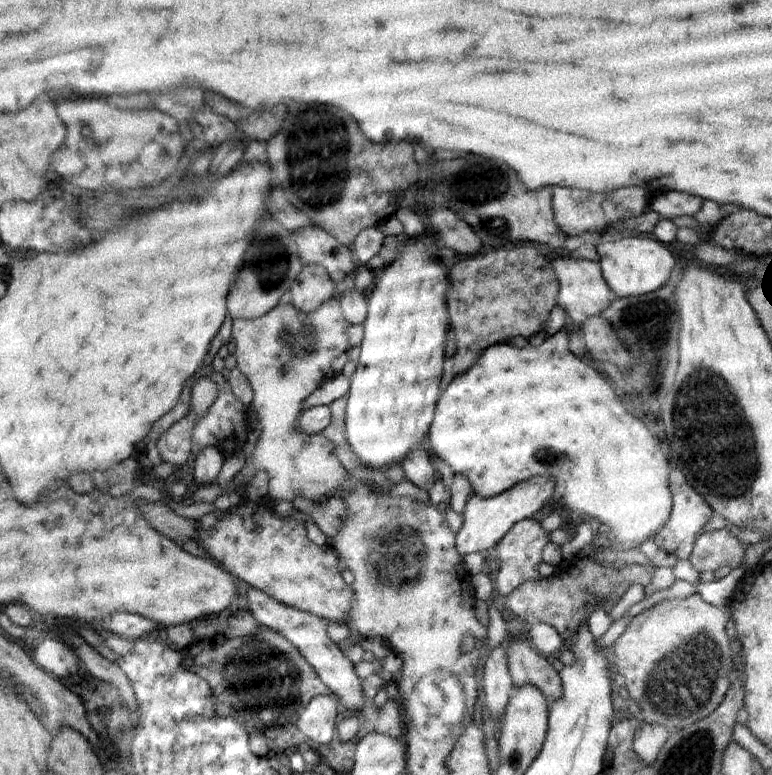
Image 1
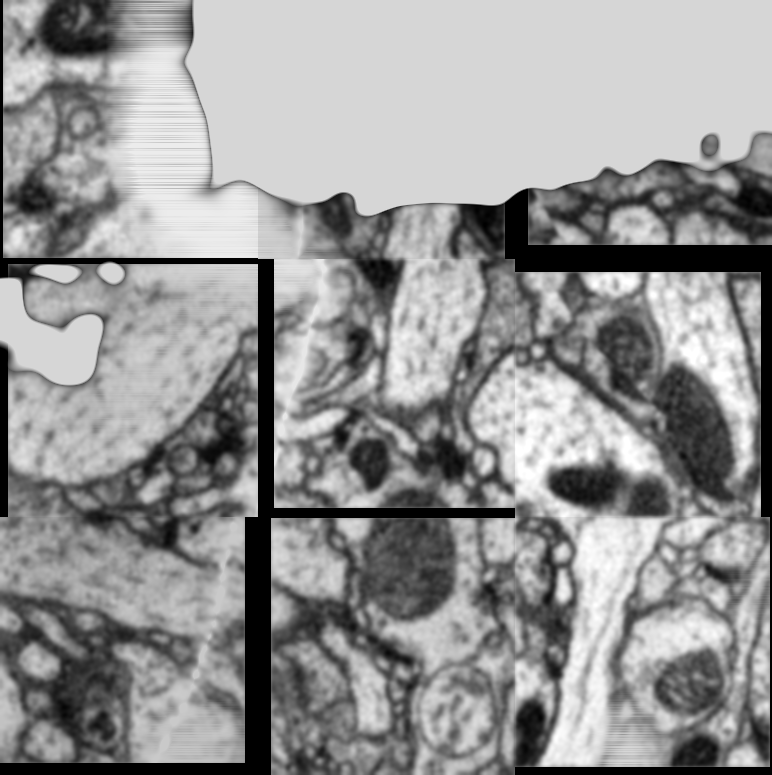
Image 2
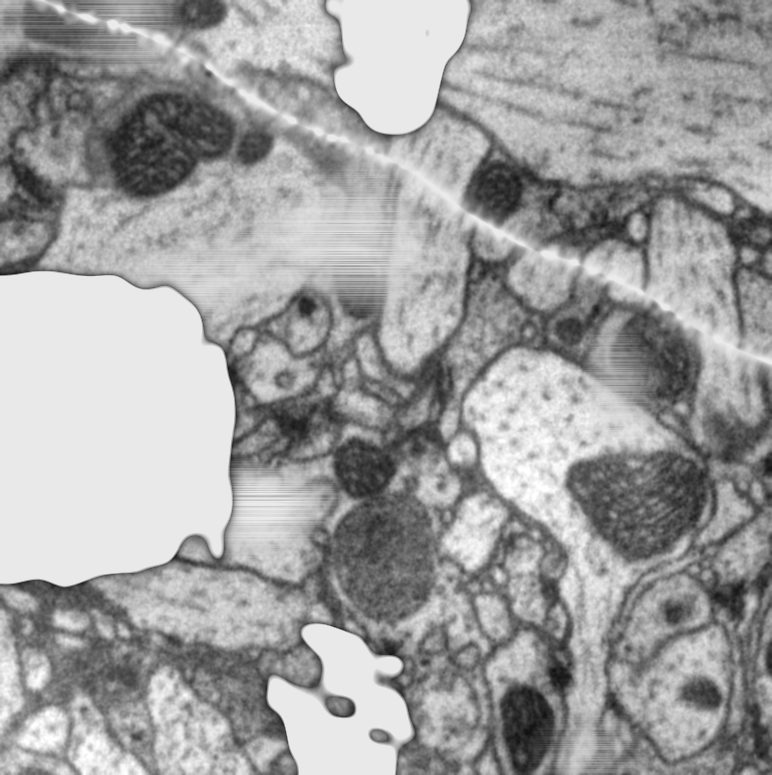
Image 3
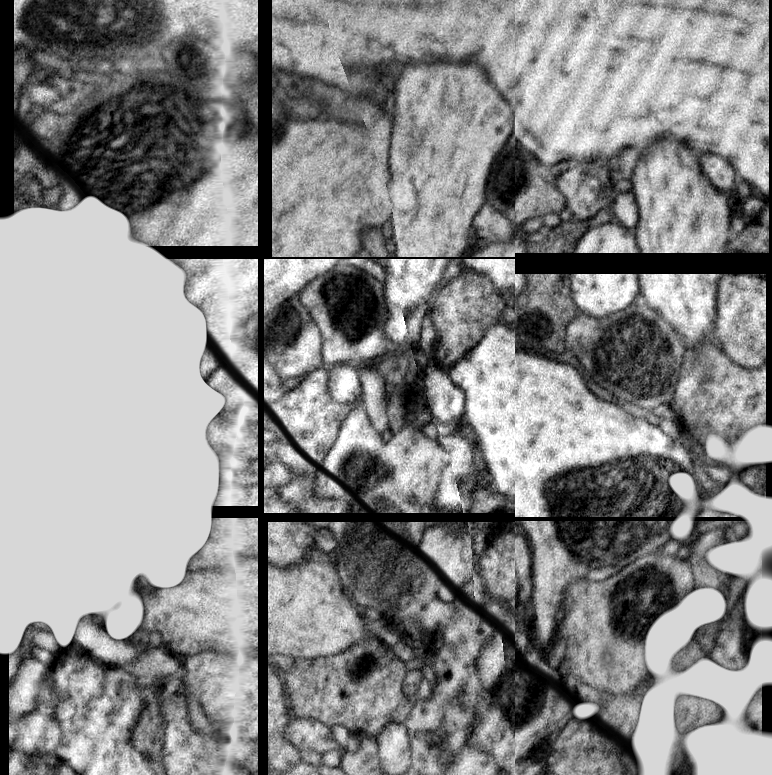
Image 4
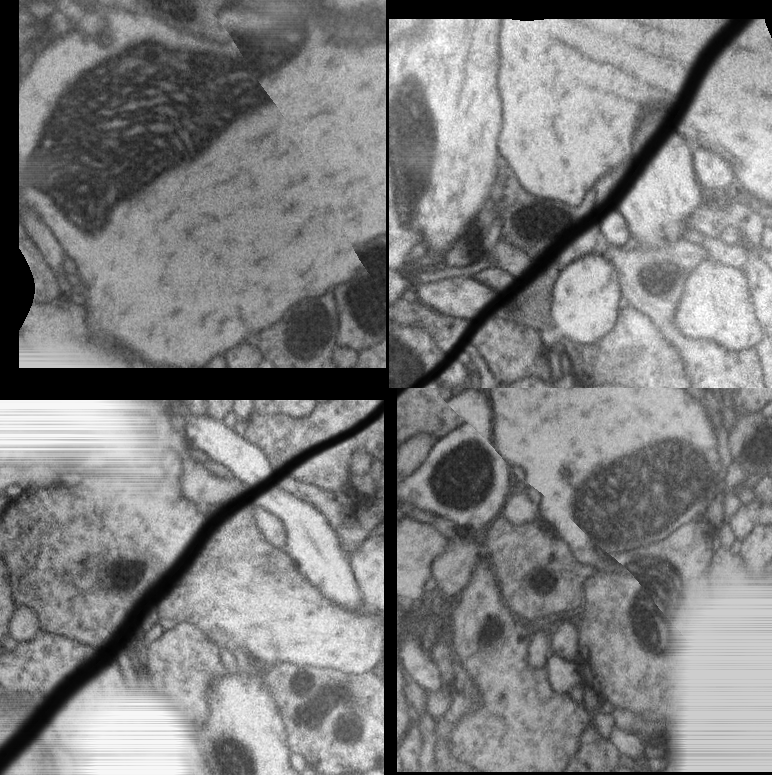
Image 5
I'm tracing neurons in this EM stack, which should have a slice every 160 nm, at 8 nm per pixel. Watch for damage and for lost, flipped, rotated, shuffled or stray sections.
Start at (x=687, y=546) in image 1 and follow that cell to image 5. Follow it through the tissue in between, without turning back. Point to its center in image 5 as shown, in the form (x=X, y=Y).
(x=757, y=513)

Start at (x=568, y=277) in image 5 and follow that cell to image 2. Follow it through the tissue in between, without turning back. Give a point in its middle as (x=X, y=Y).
(x=636, y=240)

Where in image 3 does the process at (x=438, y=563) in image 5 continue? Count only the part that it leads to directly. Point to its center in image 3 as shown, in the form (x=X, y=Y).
(x=492, y=610)

